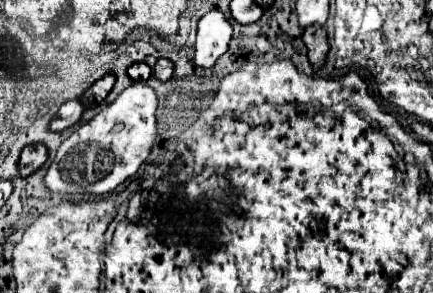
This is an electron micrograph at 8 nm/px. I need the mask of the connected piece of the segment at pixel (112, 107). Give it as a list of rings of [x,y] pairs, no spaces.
[[[136,81],[134,87],[124,89],[118,99],[106,105],[90,121],[82,123],[68,139],[62,141],[58,153],[46,173],[46,189],[54,195],[94,195],[102,197],[112,193],[150,155],[156,139],[156,93],[148,83]]]

